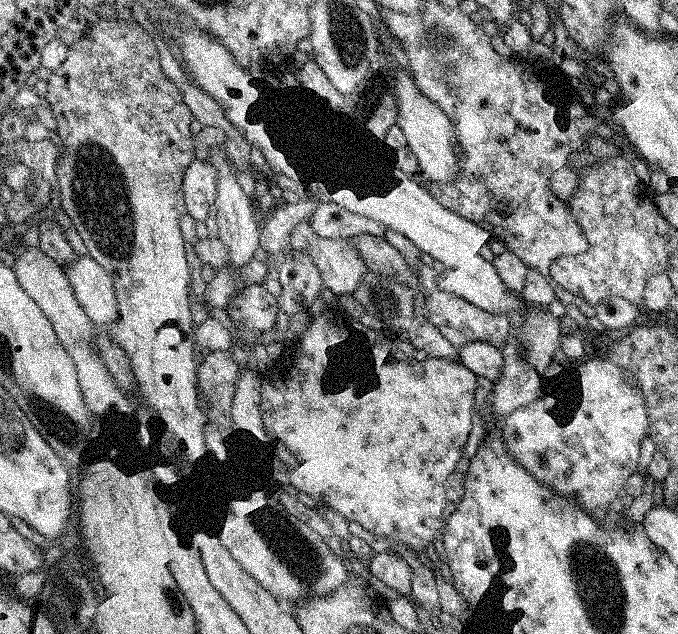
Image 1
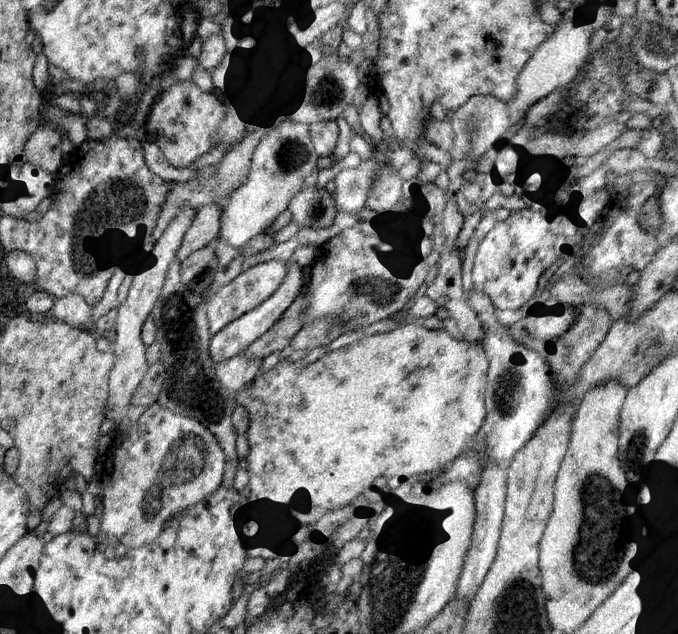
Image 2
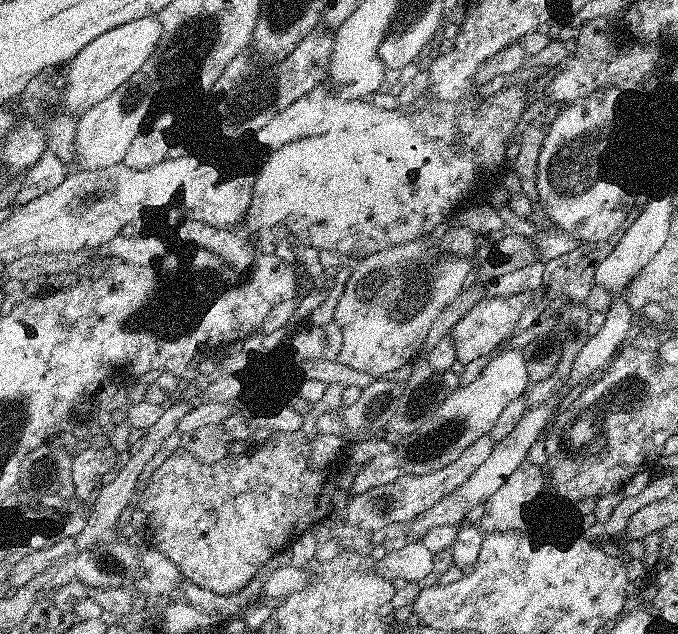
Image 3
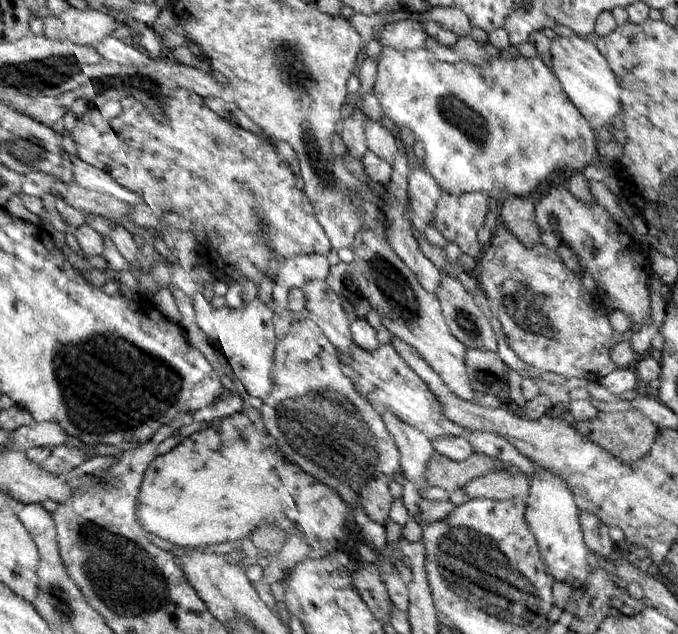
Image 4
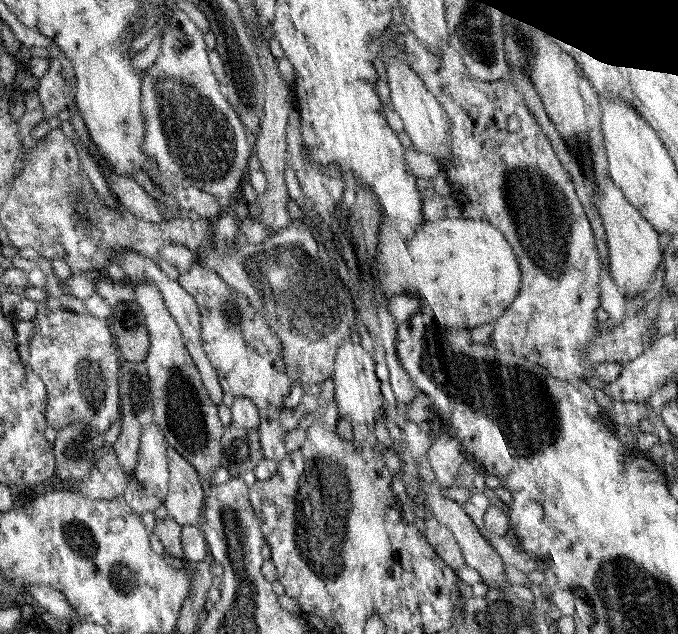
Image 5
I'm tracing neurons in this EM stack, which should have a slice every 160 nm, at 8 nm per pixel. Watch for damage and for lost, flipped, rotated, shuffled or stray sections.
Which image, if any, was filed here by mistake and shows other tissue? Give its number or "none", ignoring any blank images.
none

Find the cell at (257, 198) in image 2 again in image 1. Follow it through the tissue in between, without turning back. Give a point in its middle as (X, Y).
(427, 130)

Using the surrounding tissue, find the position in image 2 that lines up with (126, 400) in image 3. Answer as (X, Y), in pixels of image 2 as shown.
(576, 171)

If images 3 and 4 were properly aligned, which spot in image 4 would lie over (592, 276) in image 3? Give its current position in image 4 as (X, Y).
(509, 448)

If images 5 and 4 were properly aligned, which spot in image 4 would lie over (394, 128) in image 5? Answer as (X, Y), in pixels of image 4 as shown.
(293, 620)

